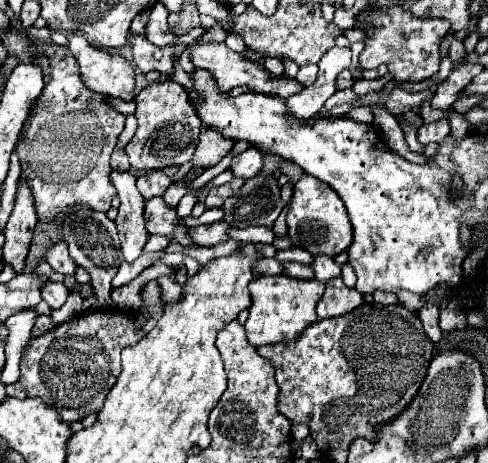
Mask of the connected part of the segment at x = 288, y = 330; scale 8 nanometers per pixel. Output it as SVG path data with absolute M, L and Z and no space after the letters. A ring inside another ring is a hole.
M259 276L249 284L253 304L249 308L249 318L245 322L247 340L257 348L265 344L279 344L297 340L307 324L317 320L315 306L325 292L325 282L319 280L297 280L289 276Z

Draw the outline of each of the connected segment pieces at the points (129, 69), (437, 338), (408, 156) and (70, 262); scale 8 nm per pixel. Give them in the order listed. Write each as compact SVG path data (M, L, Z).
M71 34L67 50L79 64L79 76L91 92L107 94L121 100L133 100L135 68L119 54L93 48L83 36Z
M427 304L423 306L419 312L419 318L421 318L421 324L423 324L423 330L425 334L429 336L429 340L433 340L433 344L437 346L443 338L443 332L439 328L439 306L437 304Z
M371 106L373 114L375 114L375 122L373 126L383 134L387 146L397 152L399 156L403 156L405 160L415 164L425 164L427 157L417 152L411 152L405 138L403 138L403 132L399 128L399 122L395 120L395 116L391 116L385 108L379 108L379 106Z
M57 242L55 246L49 248L49 252L47 252L47 262L49 262L49 266L51 266L55 272L61 272L61 274L67 274L67 276L75 276L77 262L69 256L65 242Z

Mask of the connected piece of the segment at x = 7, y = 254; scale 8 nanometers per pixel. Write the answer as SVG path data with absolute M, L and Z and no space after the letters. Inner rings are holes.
M21 182L17 186L15 208L5 226L7 240L3 246L3 260L13 266L15 274L23 272L23 268L25 268L25 260L27 260L29 246L33 240L35 224L37 224L37 216L35 216L35 208L33 208L31 190L25 182Z

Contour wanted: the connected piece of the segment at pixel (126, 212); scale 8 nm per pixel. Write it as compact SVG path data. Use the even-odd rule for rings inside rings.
M111 172L111 182L117 188L117 196L121 198L119 206L119 216L115 220L119 238L121 238L121 250L125 256L125 262L135 262L143 246L147 242L147 232L145 232L145 220L143 220L143 196L139 194L135 186L135 174L131 172Z

